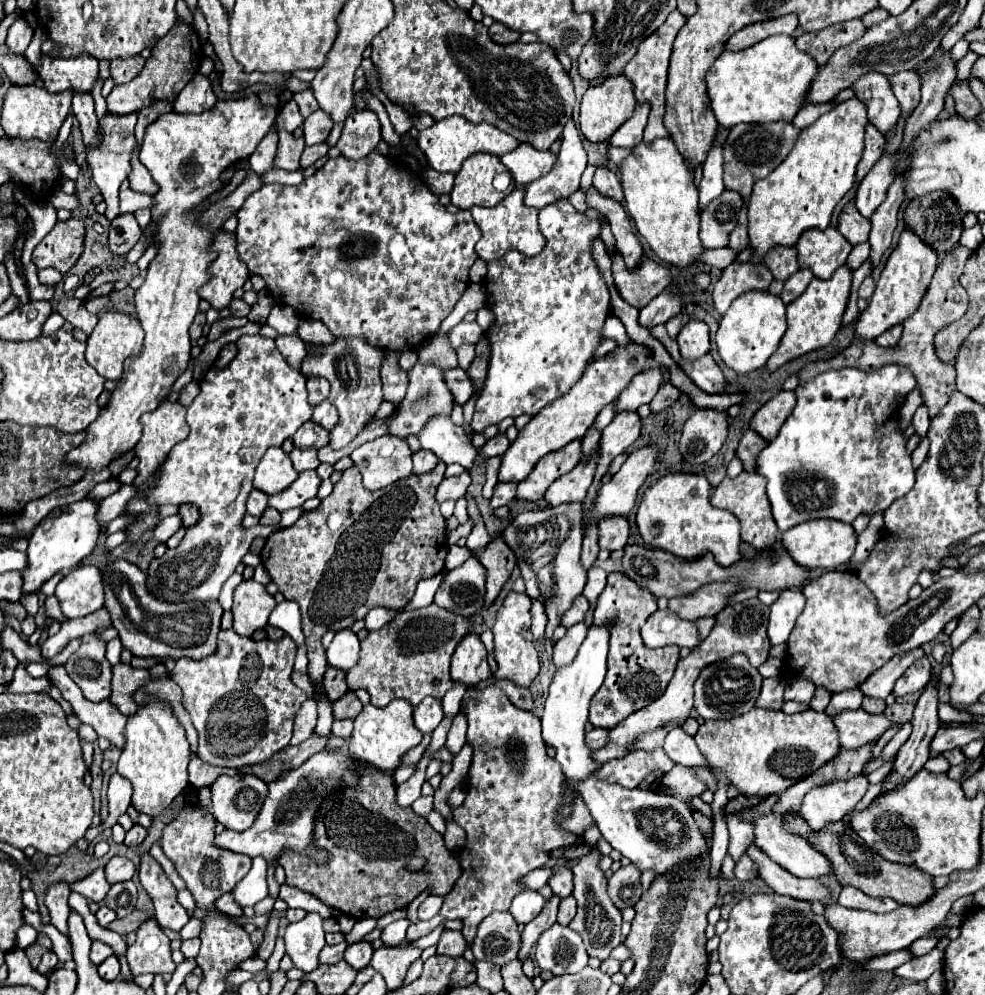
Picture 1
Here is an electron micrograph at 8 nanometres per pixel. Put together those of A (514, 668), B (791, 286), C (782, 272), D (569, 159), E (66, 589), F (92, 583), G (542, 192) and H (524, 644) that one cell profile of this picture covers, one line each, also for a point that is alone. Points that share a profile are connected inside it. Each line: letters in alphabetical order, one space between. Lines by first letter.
A H
B
C
D G
E F

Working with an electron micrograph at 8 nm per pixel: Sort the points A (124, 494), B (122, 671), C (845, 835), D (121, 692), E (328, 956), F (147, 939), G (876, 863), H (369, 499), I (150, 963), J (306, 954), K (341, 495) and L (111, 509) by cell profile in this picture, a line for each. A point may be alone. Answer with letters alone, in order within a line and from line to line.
A L
B D
C G
E
F I
H K
J

